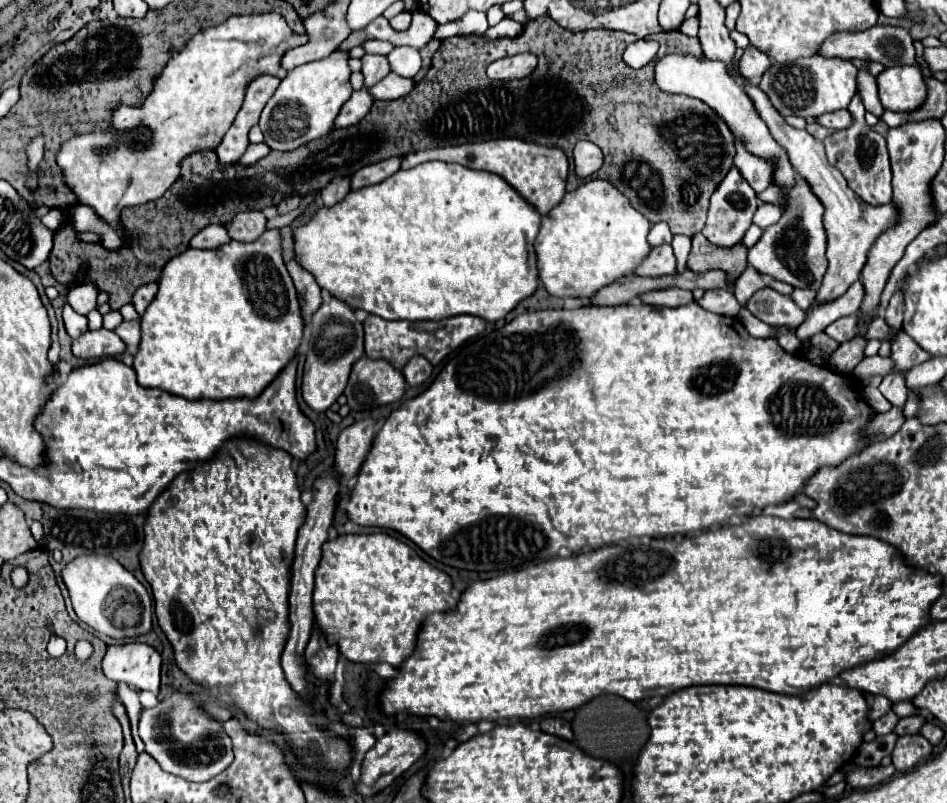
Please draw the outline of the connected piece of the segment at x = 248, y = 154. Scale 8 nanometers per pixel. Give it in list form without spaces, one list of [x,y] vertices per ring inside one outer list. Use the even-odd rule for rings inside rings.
[[[259,143],[259,145],[249,145],[249,147],[247,147],[247,151],[239,157],[237,165],[253,165],[253,163],[257,163],[259,159],[263,159],[269,151],[271,151],[271,149],[269,149],[265,143]]]

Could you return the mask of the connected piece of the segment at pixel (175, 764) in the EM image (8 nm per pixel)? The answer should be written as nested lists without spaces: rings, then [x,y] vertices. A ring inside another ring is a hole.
[[[175,691],[173,695],[163,699],[161,705],[157,705],[153,709],[143,709],[141,717],[139,717],[139,737],[145,743],[145,751],[149,755],[153,755],[153,759],[161,765],[163,771],[179,775],[187,781],[209,781],[215,775],[219,775],[221,771],[225,771],[233,761],[231,739],[225,733],[223,723],[213,719],[191,693]]]

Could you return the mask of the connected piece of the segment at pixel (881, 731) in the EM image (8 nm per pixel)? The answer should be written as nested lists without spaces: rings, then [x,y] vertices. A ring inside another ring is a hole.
[[[889,711],[887,715],[879,717],[879,719],[873,723],[873,731],[875,731],[877,735],[887,735],[887,733],[893,731],[893,727],[897,725],[897,721],[899,721],[899,717],[897,717],[893,711]]]

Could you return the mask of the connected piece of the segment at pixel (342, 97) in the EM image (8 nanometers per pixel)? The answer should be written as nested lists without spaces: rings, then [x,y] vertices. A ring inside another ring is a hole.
[[[343,49],[333,51],[321,61],[311,61],[291,69],[261,113],[259,129],[265,135],[265,143],[275,151],[293,151],[303,143],[327,135],[333,129],[339,109],[353,93],[349,75],[349,51]]]

